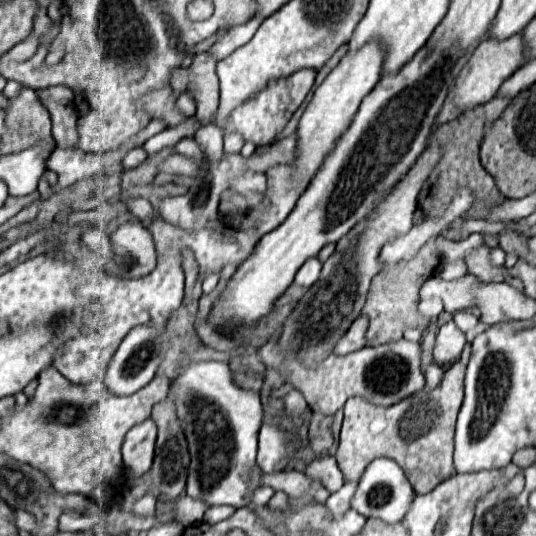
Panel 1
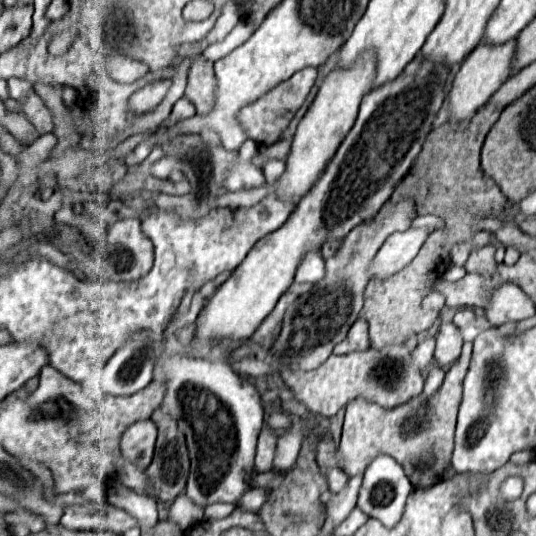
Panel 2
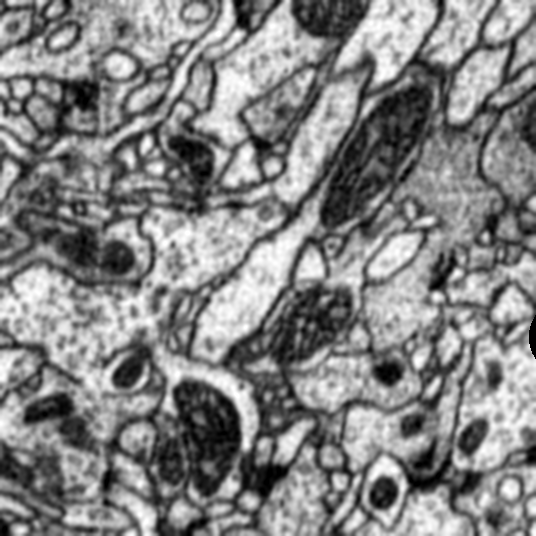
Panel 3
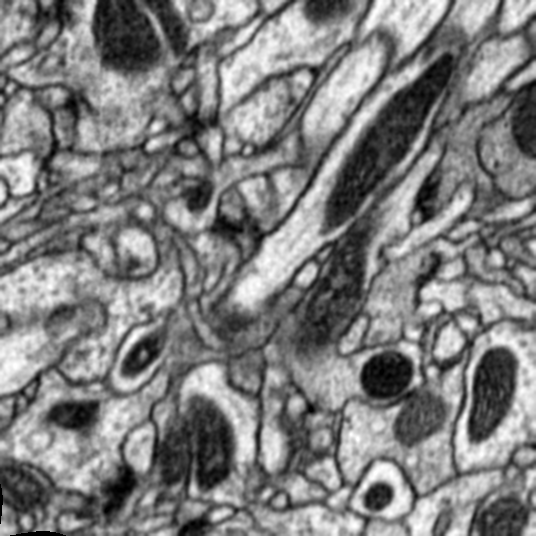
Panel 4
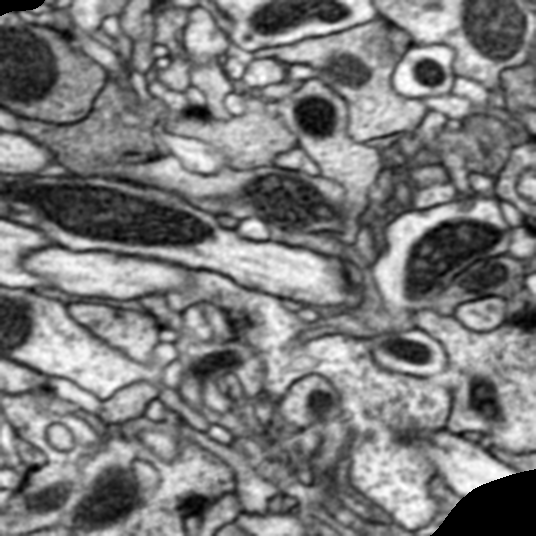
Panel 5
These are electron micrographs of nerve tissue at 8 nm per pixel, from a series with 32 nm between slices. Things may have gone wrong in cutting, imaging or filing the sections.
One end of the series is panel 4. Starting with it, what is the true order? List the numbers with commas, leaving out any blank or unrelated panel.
4, 1, 5, 2, 3

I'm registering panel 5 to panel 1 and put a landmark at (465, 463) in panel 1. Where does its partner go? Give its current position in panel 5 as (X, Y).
(366, 9)

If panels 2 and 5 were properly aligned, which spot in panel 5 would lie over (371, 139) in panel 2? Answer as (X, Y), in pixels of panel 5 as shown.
(108, 227)

